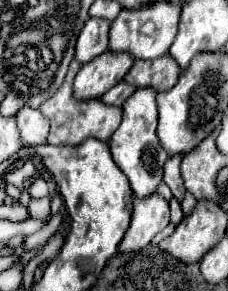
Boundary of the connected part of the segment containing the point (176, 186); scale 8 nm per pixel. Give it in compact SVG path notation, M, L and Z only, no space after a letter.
M172 156L164 164L164 182L170 186L170 190L172 190L172 194L178 202L186 194L184 180L182 180L182 174L180 174L180 162L182 162L182 156Z

